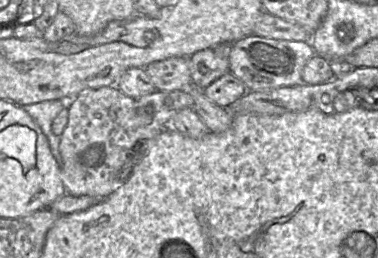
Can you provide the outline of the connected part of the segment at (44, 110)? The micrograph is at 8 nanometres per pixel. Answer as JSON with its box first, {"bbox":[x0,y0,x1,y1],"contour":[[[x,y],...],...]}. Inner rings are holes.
{"bbox":[22,100,67,167],"contour":[[[47,100],[22,106],[23,109],[34,119],[34,121],[38,124],[42,132],[47,137],[50,150],[59,167],[62,166],[62,158],[59,151],[61,135],[57,136],[53,134],[51,125],[55,117],[64,107],[67,106],[67,104],[67,101]]]}

